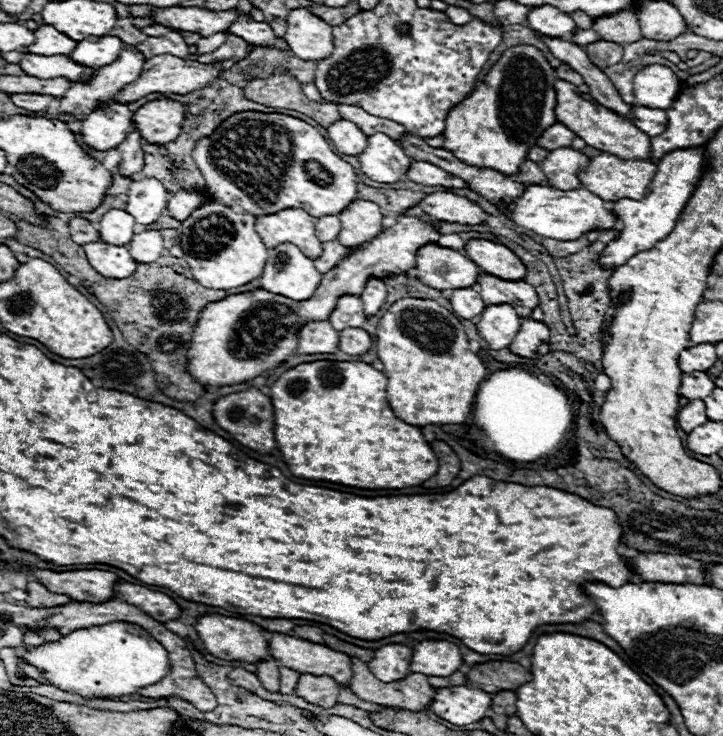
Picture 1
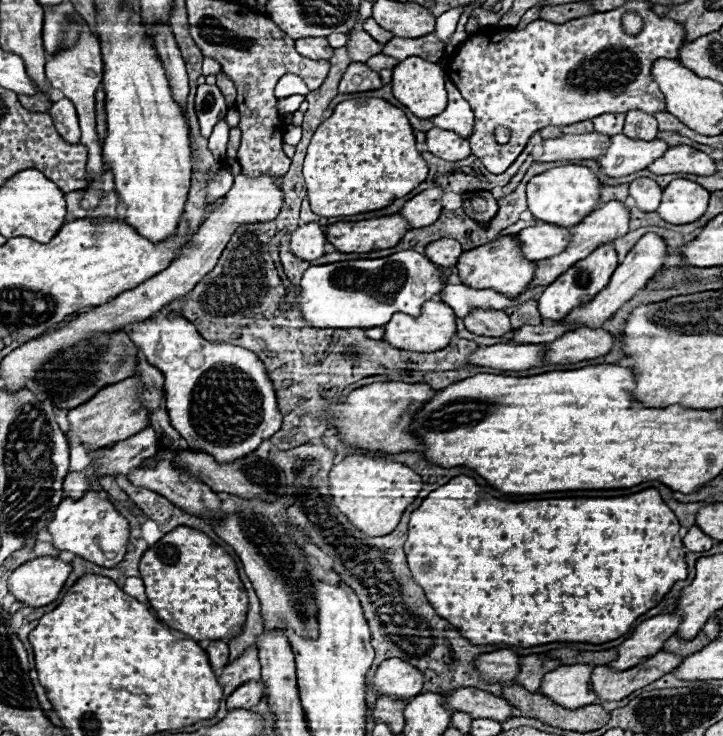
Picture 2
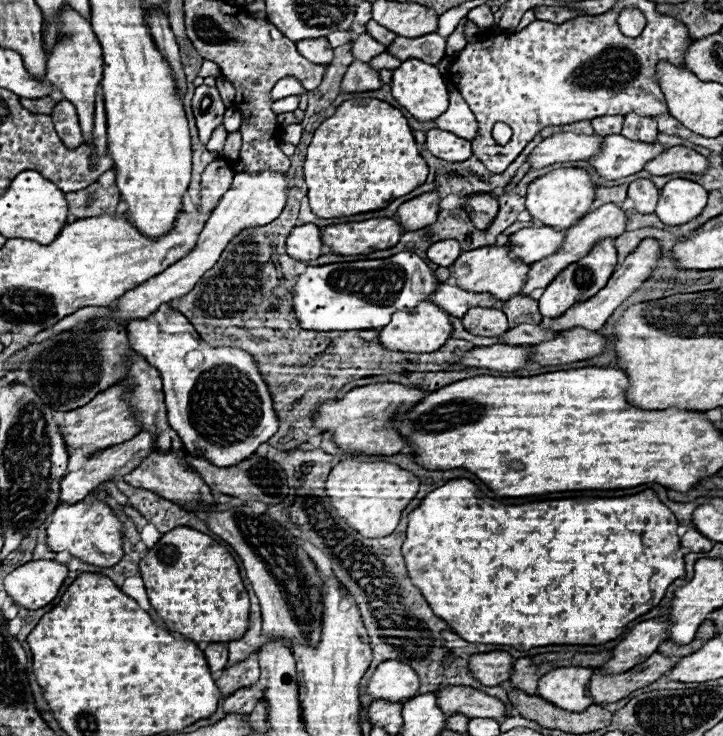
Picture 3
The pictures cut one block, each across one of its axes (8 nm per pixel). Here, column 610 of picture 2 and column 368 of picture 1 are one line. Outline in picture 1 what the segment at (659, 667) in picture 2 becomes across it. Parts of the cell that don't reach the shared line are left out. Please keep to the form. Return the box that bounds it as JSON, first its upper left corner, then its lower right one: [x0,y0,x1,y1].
[348,658,436,712]

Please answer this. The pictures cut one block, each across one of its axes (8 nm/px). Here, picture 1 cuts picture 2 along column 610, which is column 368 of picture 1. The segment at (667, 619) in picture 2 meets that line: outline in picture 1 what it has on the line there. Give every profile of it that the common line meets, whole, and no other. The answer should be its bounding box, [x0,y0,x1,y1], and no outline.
[368,644,412,682]

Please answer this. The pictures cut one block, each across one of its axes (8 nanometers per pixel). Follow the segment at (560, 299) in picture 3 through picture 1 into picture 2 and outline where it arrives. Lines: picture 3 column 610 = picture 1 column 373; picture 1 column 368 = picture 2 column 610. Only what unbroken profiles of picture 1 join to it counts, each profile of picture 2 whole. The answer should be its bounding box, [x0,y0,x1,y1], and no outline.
[540,242,618,320]

